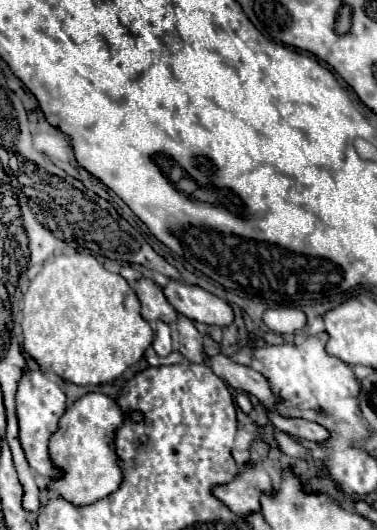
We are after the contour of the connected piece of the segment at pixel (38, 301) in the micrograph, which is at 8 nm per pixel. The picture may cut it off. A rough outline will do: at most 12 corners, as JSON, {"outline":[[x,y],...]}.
{"outline":[[93,255],[29,271],[25,353],[75,385],[133,367],[155,333]]}

